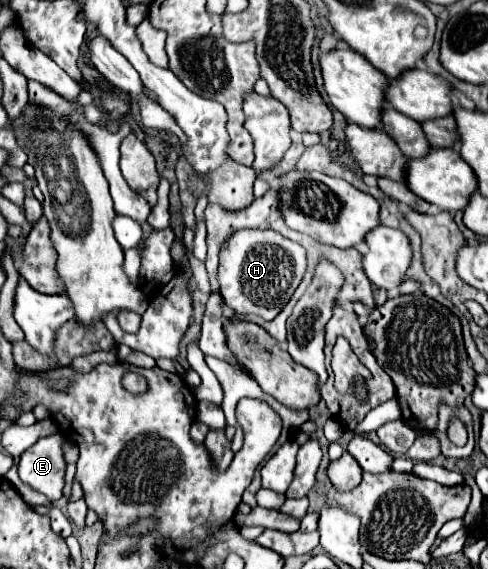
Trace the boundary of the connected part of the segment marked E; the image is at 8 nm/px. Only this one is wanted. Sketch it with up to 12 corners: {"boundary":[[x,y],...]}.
{"boundary":[[63,435],[37,439],[19,477],[49,501],[63,497]]}

